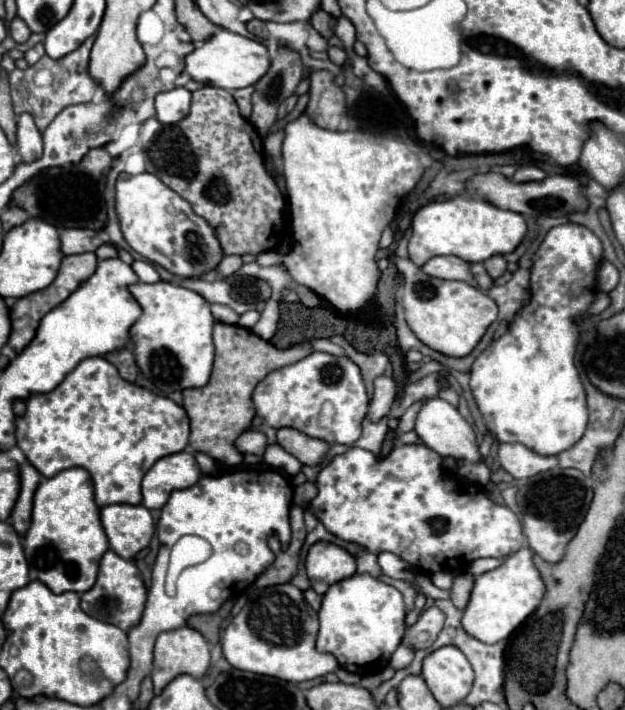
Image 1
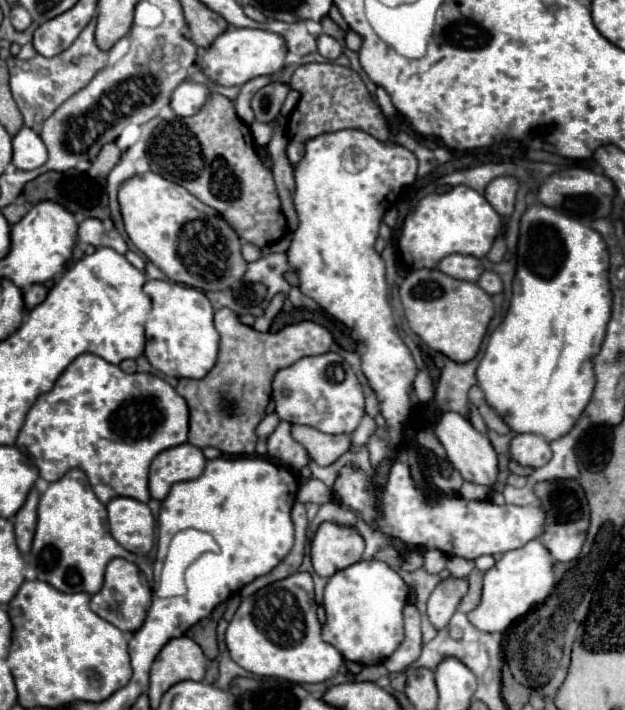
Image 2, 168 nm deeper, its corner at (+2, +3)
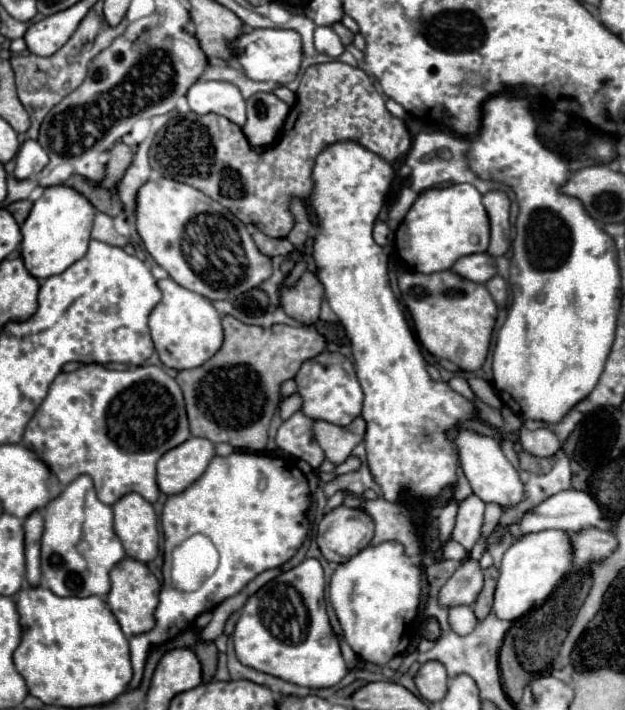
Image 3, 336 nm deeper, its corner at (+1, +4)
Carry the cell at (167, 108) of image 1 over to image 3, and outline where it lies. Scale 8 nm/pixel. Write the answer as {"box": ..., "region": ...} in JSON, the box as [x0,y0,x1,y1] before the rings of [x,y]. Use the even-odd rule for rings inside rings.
{"box":[187,80,245,126],"region":[[[197,80],[189,92],[187,100],[193,112],[197,114],[219,114],[235,122],[237,126],[243,126],[245,116],[245,98],[241,96],[239,88],[231,82],[207,82]]]}

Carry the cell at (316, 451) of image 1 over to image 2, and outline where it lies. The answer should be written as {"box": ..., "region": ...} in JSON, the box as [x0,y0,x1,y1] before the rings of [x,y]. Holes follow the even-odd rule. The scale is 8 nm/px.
{"box":[292,425,350,465],"region":[[[292,425],[292,435],[318,465],[334,463],[350,445],[350,435],[328,435],[308,425]]]}

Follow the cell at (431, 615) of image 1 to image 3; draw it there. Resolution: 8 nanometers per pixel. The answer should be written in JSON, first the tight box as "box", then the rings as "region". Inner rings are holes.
{"box":[439,558,483,608],"region":[[[469,558],[441,588],[439,602],[447,608],[459,604],[473,604],[481,588],[483,588],[483,570],[477,560]]]}

